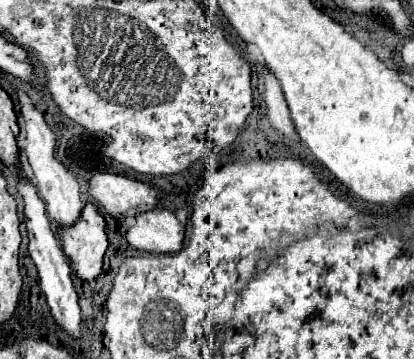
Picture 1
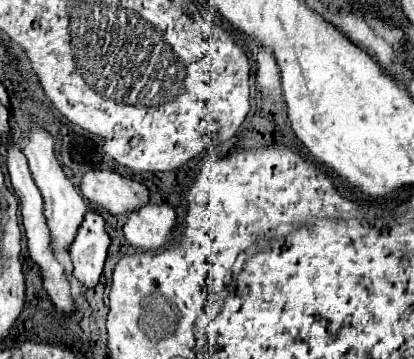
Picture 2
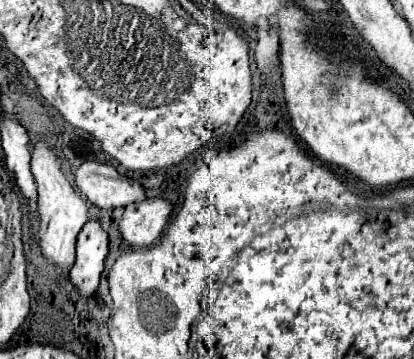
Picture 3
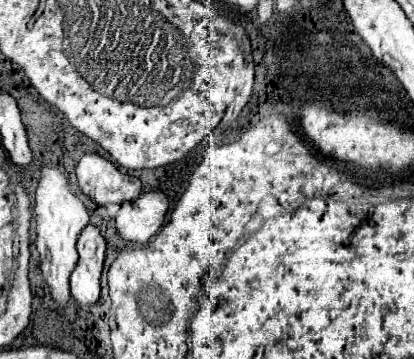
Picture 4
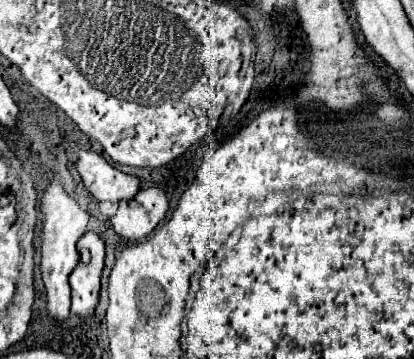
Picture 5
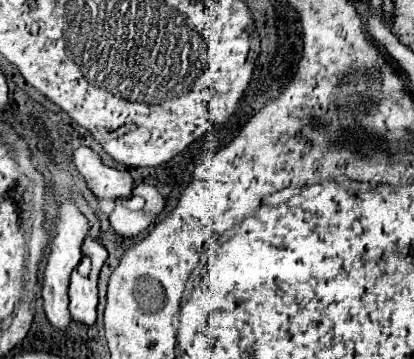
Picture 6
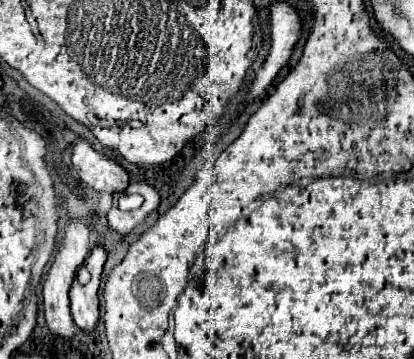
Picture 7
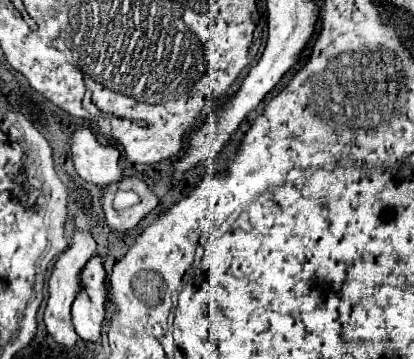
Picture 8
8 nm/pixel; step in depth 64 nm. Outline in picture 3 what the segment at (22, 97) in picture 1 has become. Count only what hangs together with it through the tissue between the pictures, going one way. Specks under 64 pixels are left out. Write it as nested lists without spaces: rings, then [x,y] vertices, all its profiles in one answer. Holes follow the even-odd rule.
[[[40,140],[32,144],[30,148],[32,160],[30,168],[38,186],[38,214],[40,214],[40,250],[46,260],[56,264],[60,272],[68,272],[70,266],[74,264],[74,246],[76,246],[76,236],[80,228],[88,220],[88,206],[86,202],[74,192],[66,176],[62,174],[58,156],[52,152],[46,140]]]

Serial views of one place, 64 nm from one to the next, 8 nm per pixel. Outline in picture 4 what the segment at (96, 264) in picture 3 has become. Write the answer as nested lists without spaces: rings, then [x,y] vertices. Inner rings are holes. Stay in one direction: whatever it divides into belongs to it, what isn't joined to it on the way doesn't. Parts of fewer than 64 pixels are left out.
[[[92,224],[84,228],[78,238],[80,260],[70,276],[70,290],[78,304],[94,304],[100,296],[100,274],[106,252],[106,240]]]

